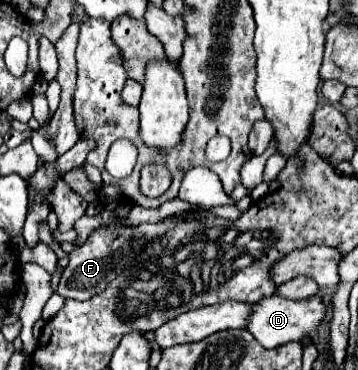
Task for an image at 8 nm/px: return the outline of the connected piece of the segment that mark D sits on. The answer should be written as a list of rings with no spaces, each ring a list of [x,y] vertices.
[[[277,292],[273,296],[261,298],[251,306],[251,316],[247,318],[247,330],[255,336],[255,340],[263,348],[277,348],[291,340],[301,340],[303,336],[309,336],[319,328],[319,324],[325,320],[325,304],[319,296],[311,296],[307,300],[289,300],[279,296]]]

